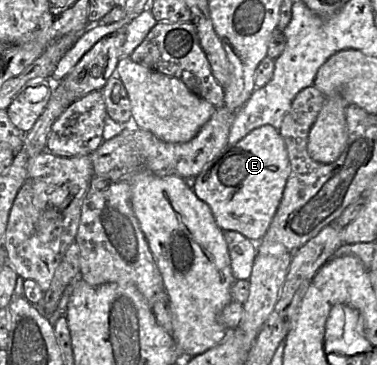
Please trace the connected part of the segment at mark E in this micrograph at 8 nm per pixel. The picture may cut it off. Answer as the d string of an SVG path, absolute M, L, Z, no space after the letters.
M263 125L207 163L196 177L193 191L210 207L220 229L236 231L259 242L278 209L289 174L290 163L282 136L273 126Z

